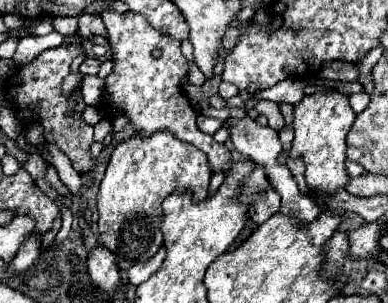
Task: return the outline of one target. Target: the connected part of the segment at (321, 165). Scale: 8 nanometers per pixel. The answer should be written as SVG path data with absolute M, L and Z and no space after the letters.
M316 93L306 95L294 105L294 141L290 153L298 153L306 165L306 183L312 193L334 195L338 187L346 187L346 133L356 115L344 93Z

